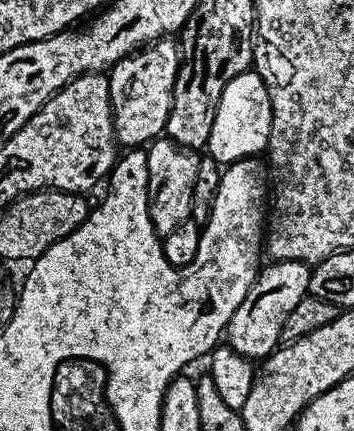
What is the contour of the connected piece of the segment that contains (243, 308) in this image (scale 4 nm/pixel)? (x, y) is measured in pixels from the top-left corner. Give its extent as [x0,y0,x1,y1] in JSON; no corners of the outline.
[226,261,312,359]

